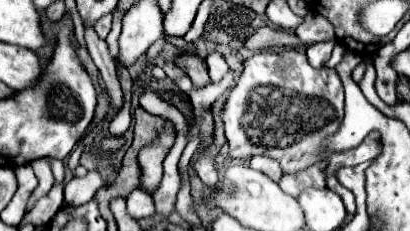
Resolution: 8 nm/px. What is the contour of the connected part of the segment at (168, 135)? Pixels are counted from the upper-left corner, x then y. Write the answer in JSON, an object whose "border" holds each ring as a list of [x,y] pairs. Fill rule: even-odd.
{"border":[[[167,122],[165,132],[161,134],[161,138],[151,144],[149,148],[143,148],[143,152],[139,154],[139,164],[143,170],[143,188],[147,194],[153,194],[163,178],[163,160],[169,152],[169,148],[175,142],[175,126],[171,122]]]}

